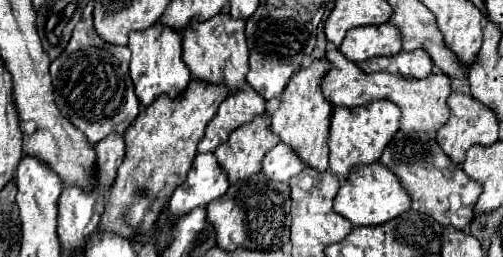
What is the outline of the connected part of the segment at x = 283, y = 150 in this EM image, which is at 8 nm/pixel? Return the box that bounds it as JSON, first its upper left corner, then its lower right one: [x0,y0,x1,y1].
[263,142,305,182]

